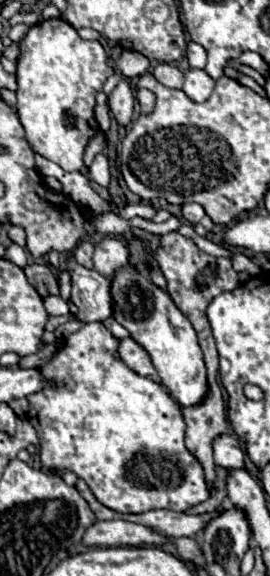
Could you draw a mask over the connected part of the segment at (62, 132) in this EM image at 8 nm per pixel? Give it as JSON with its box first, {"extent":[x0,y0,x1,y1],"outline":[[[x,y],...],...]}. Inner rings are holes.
{"extent":[16,20,114,172],"outline":[[[42,20],[26,32],[20,42],[16,98],[18,118],[34,152],[56,162],[66,172],[82,168],[84,150],[100,130],[94,118],[94,98],[108,74],[112,76],[114,68],[108,64],[104,46],[98,40],[82,40],[66,20]]]}

